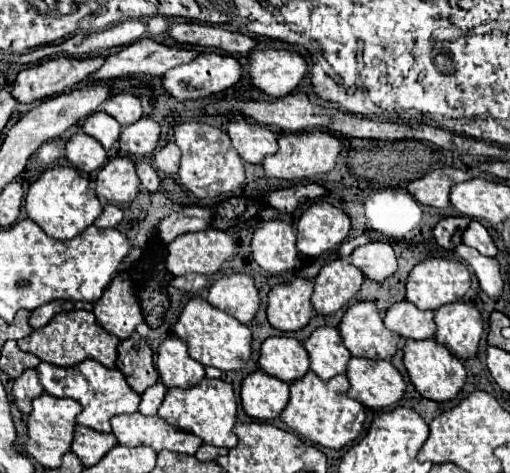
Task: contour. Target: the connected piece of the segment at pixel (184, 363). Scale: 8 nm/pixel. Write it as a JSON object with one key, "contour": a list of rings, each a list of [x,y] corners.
{"contour":[[[168,337],[160,343],[156,353],[156,369],[160,373],[160,381],[168,389],[188,389],[204,379],[204,365],[188,355],[186,343],[180,337]]]}

